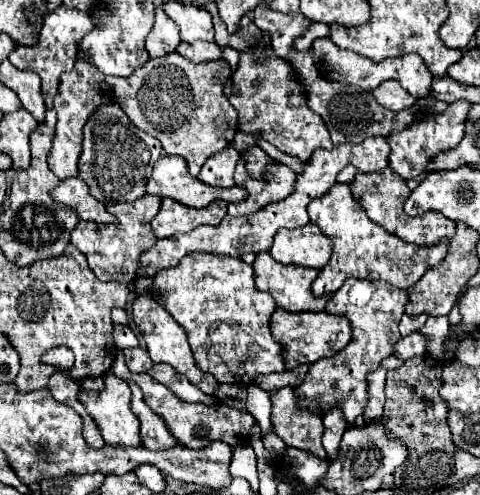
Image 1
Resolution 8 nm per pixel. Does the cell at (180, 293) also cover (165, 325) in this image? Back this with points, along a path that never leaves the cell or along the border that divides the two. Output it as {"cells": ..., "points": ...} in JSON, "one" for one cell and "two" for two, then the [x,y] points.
{"cells":"two","points":[[151,296],[172,315],[178,325],[184,328],[196,365],[204,373],[213,375],[219,384]]}

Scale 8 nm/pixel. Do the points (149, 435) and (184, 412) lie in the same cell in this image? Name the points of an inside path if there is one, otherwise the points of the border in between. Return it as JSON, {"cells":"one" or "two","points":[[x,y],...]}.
{"cells":"two","points":[[133,381],[144,392],[144,399],[148,407],[151,407],[152,411],[164,420],[166,427],[176,438],[178,444]]}

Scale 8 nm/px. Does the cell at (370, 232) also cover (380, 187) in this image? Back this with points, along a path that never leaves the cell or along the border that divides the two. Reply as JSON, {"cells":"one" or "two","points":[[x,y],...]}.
{"cells":"two","points":[[349,183],[353,197],[361,203],[362,209],[367,213],[370,221],[381,225],[388,233],[399,237],[399,240],[423,247]]}

